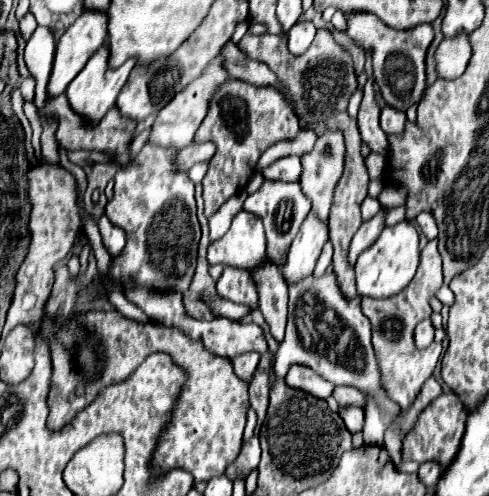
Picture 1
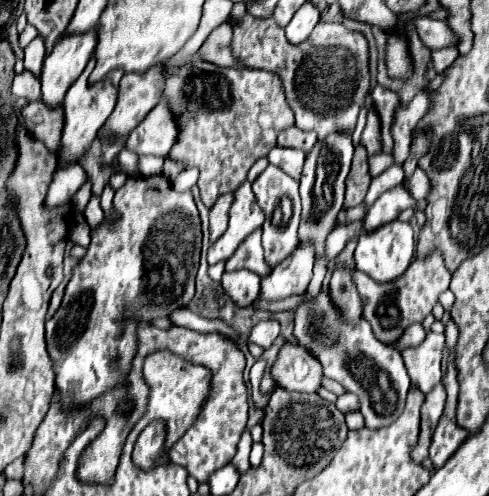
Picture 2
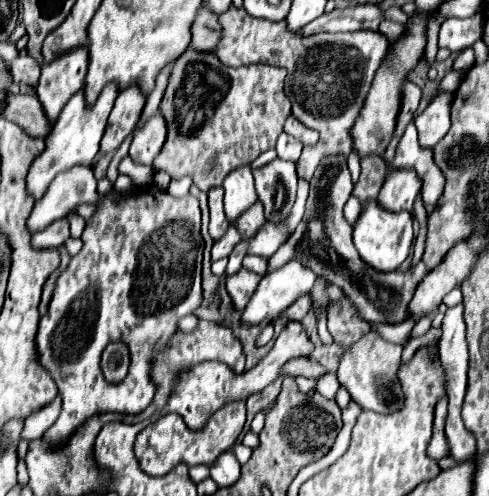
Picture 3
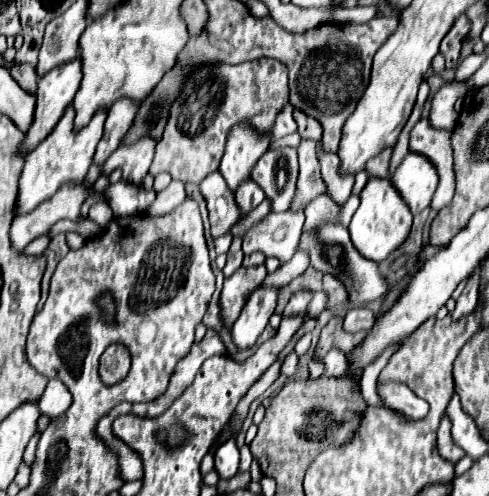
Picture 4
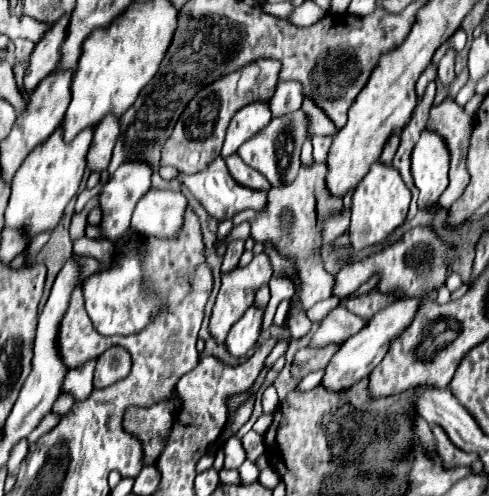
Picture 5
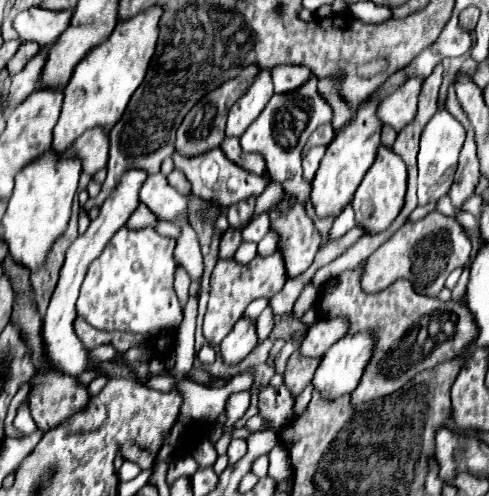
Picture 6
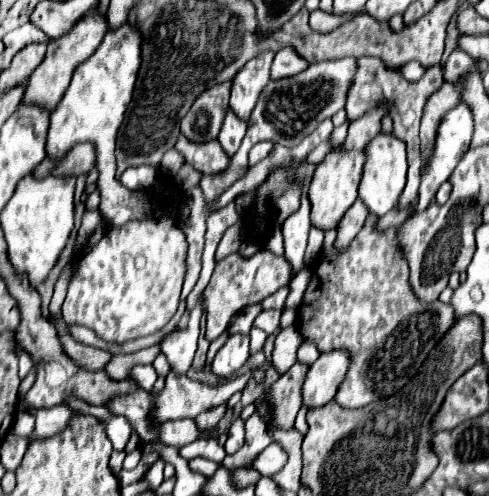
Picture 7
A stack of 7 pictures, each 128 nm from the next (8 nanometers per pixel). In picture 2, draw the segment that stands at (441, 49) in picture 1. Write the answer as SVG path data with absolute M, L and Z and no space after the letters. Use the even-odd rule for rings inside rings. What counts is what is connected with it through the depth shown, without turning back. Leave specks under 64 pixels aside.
M454 46L442 48L442 50L434 50L434 52L432 52L432 62L434 62L434 66L436 66L438 72L446 70L456 58L458 58L458 50L456 50Z

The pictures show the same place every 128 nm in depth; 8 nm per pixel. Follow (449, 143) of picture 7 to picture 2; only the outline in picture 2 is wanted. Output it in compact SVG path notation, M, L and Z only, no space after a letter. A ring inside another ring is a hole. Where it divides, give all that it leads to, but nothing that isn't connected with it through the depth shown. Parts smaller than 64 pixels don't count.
M398 184L390 190L386 190L368 210L364 228L372 230L378 228L380 224L386 224L388 220L396 220L400 216L402 210L406 208L416 208L416 200L412 198L412 194L408 192L408 188L404 184Z

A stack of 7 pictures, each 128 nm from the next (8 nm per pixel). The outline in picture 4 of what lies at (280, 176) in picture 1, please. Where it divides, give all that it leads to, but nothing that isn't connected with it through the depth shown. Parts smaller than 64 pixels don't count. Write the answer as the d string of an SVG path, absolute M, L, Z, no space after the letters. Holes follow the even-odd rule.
M286 102L280 112L276 114L274 118L274 124L272 124L272 140L278 140L290 132L296 132L296 122L294 122L294 106L290 102ZM302 212L268 214L262 222L248 230L248 234L244 236L242 250L246 254L264 252L266 256L276 256L278 260L288 262L298 252L302 224L304 224ZM256 232L258 236L254 236Z

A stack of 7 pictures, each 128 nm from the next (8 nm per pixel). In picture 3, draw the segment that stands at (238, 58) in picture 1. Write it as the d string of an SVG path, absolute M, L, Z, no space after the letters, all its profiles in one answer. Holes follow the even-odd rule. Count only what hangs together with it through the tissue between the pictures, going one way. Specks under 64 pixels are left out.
M200 8L198 16L192 24L192 42L190 46L196 50L210 50L214 52L220 40L220 24L216 14L210 8Z

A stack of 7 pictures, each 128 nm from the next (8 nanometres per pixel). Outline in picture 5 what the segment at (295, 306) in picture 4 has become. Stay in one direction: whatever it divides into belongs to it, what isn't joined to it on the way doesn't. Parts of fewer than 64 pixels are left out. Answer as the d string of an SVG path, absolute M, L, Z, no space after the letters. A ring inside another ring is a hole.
M314 164L312 168L302 168L302 170L299 170L298 178L292 184L270 190L266 210L258 212L246 209L234 216L234 224L250 220L250 224L252 224L250 236L256 242L272 240L278 246L280 252L284 252L288 258L296 260L298 272L300 272L300 284L302 284L300 304L302 304L304 310L312 308L320 300L332 298L334 296L334 286L336 286L336 278L324 270L324 262L320 258L322 226L330 216L340 214L344 204L342 204L342 200L336 200L336 198L328 196L328 190L324 188L324 172L326 172L324 164ZM282 212L292 212L294 220L292 220L290 228L280 226L280 214Z

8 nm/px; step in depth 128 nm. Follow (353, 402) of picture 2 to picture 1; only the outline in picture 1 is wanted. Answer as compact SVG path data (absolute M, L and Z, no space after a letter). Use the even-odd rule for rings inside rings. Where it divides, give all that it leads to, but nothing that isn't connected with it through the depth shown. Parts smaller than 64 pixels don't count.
M340 406L340 416L346 424L346 428L350 432L358 432L362 430L362 424L364 424L364 410L358 406Z

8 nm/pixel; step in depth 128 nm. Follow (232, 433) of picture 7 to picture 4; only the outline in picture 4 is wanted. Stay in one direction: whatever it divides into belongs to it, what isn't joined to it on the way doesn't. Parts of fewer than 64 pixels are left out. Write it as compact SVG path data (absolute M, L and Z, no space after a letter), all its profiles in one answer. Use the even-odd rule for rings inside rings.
M226 440L224 444L218 446L216 450L216 470L220 478L232 478L238 472L238 462L240 462L240 452L236 446L236 440Z

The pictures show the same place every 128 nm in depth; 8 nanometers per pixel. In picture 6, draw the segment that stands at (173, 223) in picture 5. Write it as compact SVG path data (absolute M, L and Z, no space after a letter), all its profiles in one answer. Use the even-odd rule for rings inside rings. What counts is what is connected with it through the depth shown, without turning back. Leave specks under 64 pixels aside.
M160 172L150 174L144 180L140 188L140 202L144 202L158 220L174 220L186 212L186 196L176 192ZM186 220L182 224L182 234L180 234L178 246L176 246L176 262L186 268L192 282L202 280L202 274L204 274L202 252L200 252L200 246L198 246L196 232L192 230L192 226Z

